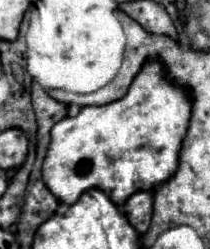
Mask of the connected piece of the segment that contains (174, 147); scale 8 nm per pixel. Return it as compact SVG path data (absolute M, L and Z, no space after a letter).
M145 63L145 67L141 67L141 75L137 75L137 79L133 79L127 95L123 99L119 99L117 103L107 103L107 105L91 105L91 107L83 107L75 117L65 117L61 119L61 123L53 125L51 131L51 143L49 143L49 151L43 163L43 179L45 185L49 187L49 191L53 191L53 195L57 195L59 201L73 205L83 191L87 189L101 189L105 191L113 203L123 205L125 199L129 199L129 195L137 193L137 191L149 191L155 189L157 185L165 183L165 179L169 179L169 175L173 175L173 171L177 171L177 155L181 151L181 141L185 137L185 131L189 127L189 95L185 95L185 91L181 91L181 87L173 87L173 83L169 83L169 79L165 79L165 75L161 75L161 67L157 67L157 63Z

